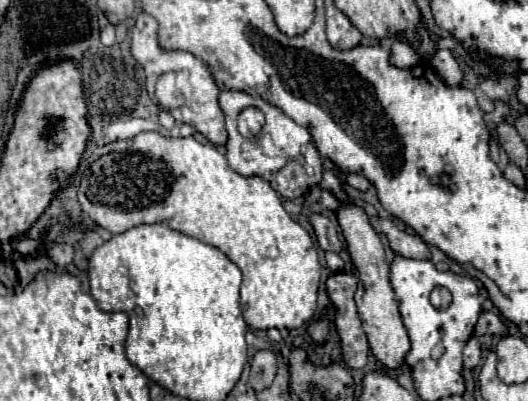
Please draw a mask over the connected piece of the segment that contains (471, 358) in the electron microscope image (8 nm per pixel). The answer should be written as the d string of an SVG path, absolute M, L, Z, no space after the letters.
M472 335L470 341L466 343L464 347L464 367L466 369L474 369L482 359L482 353L480 353L480 343L478 343L478 337Z

